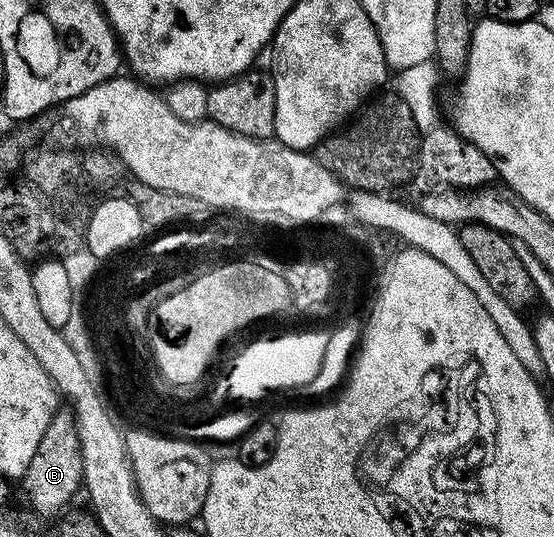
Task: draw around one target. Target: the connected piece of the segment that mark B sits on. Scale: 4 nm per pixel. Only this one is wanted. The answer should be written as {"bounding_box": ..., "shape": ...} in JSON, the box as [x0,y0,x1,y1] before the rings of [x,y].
{"bounding_box":[21,408,83,517],"shape":[[[60,408],[53,415],[49,427],[45,427],[45,435],[41,435],[41,443],[37,443],[37,451],[33,451],[33,459],[29,459],[29,467],[21,478],[21,485],[27,492],[27,501],[31,509],[41,516],[47,517],[50,513],[59,513],[75,497],[75,492],[80,492],[83,485],[83,460],[81,459],[81,443],[79,430],[75,428],[75,415],[70,408]]]}

